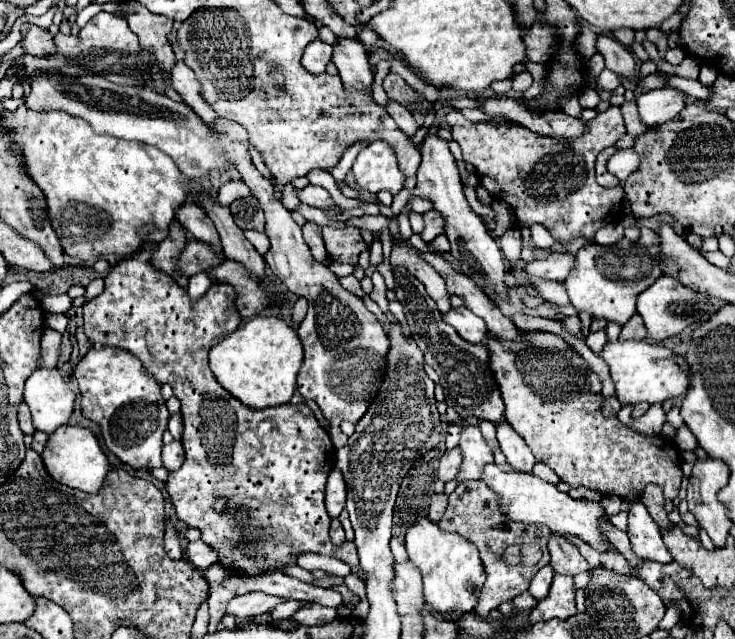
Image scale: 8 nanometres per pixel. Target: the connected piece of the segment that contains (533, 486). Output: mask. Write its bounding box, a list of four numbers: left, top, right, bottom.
[481,463,613,551]

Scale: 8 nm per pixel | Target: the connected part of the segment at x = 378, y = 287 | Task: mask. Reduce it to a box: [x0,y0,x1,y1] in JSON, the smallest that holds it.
[370,271,388,316]

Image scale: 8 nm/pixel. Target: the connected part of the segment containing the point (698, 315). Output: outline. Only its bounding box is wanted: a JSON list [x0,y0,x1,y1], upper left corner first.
[637,275,713,343]

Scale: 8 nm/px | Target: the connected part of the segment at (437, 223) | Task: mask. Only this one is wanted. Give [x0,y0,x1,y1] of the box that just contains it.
[421,211,445,241]

